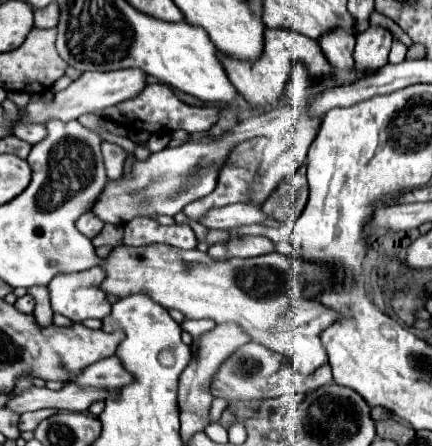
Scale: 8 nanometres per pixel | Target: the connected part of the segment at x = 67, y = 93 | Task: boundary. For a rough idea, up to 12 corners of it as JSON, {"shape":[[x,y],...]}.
{"shape":[[140,68],[84,72],[52,102],[32,96],[18,120],[46,124],[132,100]]}

